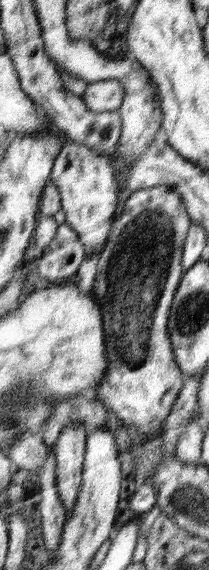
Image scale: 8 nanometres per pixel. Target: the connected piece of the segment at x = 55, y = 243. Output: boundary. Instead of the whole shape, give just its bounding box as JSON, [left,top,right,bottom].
[39,222,85,283]

